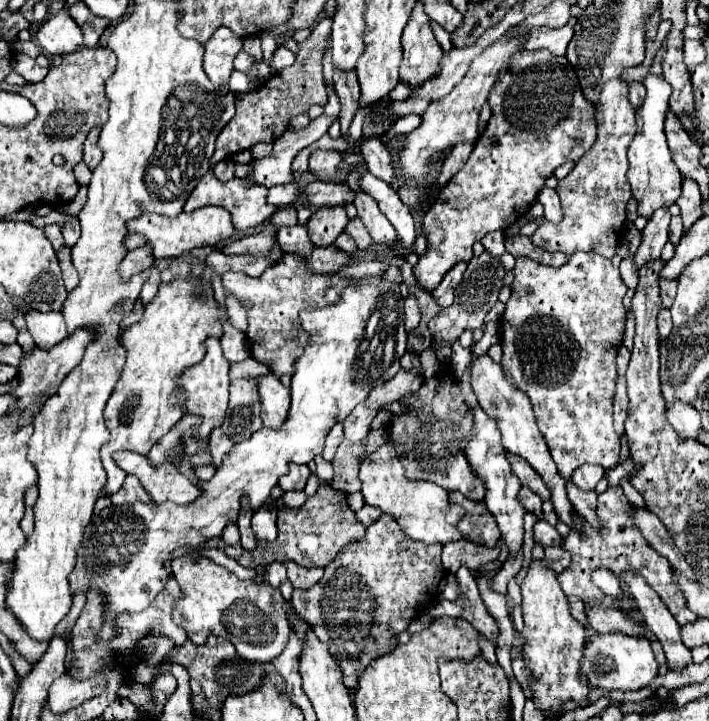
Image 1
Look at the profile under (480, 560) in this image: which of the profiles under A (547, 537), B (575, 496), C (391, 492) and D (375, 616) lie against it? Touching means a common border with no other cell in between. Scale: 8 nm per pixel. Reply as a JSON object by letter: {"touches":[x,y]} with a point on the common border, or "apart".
{"A":"apart","B":"apart","C":{"touches":[452,540]},"D":{"touches":[441,559]}}

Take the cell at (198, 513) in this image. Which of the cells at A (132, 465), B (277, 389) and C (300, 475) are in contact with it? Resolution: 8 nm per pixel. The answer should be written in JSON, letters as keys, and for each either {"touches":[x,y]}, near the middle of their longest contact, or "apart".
{"A":{"touches":[185,503]},"B":{"touches":[286,416]},"C":{"touches":[287,469]}}

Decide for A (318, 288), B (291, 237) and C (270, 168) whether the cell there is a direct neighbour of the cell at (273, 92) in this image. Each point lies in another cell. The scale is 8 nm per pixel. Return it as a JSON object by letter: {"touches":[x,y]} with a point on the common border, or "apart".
{"A":"apart","B":"apart","C":{"touches":[279,135]}}

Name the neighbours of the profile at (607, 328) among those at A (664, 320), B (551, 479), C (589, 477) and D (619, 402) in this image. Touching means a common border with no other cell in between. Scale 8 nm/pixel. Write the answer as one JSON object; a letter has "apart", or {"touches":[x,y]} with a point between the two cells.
{"A":"apart","B":{"touches":[535,420]},"C":{"touches":[588,463]},"D":{"touches":[613,409]}}

